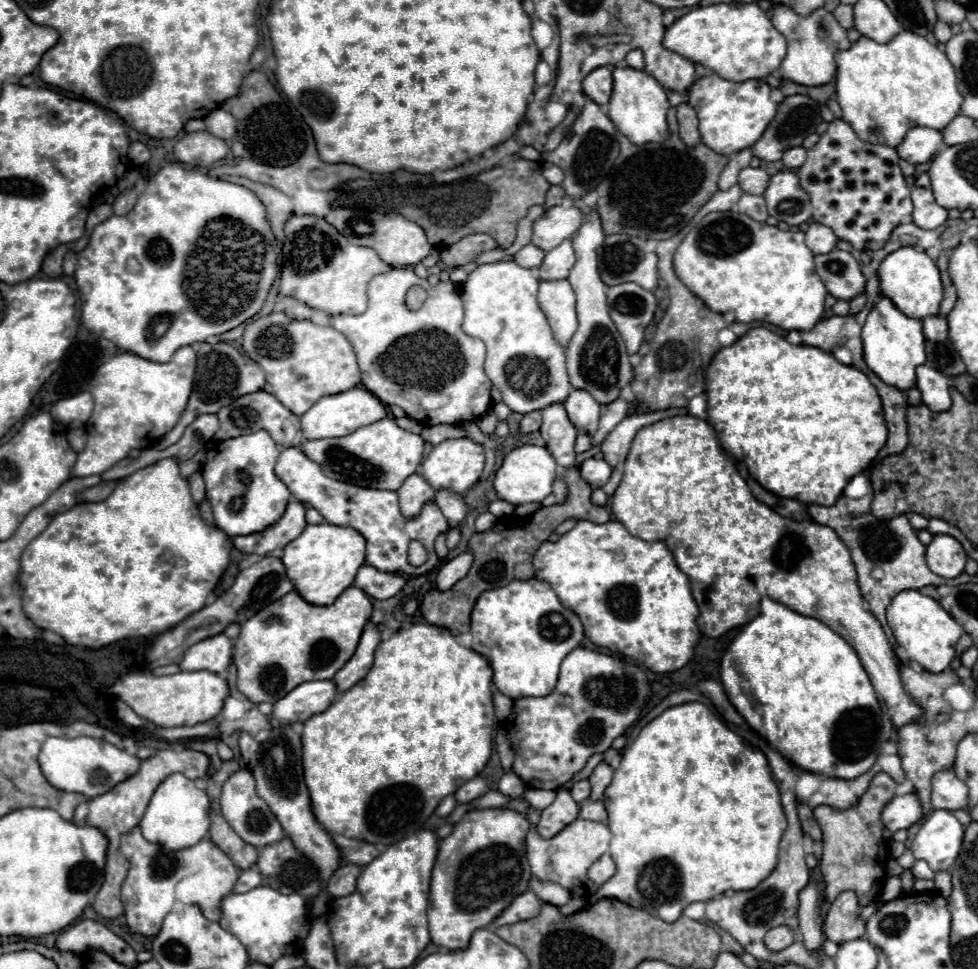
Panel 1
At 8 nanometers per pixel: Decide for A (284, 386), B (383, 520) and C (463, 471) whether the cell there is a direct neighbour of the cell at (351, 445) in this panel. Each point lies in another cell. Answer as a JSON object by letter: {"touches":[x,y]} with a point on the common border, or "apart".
{"A":"apart","B":{"touches":[342,480]},"C":{"touches":[421,461]}}

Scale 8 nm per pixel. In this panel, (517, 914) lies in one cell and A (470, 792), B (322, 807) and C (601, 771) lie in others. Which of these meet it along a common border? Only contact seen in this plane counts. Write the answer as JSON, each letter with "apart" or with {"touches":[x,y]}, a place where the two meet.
{"A":"apart","B":"apart","C":"apart"}

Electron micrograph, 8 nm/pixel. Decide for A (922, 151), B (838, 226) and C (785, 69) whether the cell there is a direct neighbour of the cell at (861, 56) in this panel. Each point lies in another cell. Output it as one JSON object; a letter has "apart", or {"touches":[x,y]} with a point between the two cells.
{"A":{"touches":[917,126]},"B":{"touches":[865,140]},"C":{"touches":[835,61]}}

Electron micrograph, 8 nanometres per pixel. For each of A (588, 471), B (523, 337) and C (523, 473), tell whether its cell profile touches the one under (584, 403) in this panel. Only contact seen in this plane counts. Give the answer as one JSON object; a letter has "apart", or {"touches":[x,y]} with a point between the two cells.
{"A":"apart","B":{"touches":[567,395]},"C":"apart"}

